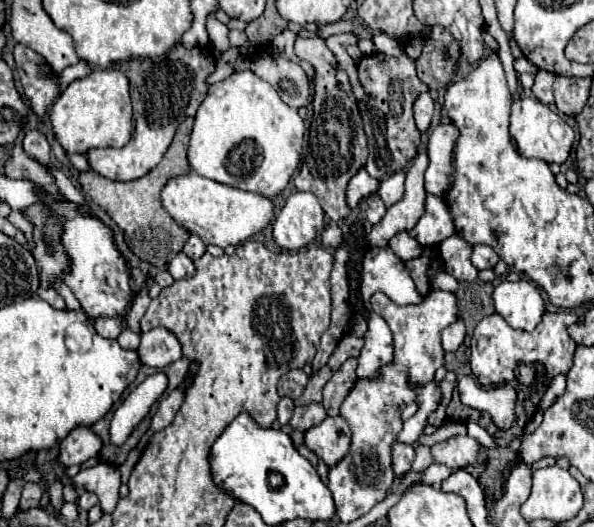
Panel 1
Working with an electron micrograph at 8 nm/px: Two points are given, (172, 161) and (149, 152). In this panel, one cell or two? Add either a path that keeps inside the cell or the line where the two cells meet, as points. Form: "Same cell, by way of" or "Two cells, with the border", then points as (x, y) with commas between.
Two cells, with the border (100, 176), (112, 181), (121, 182), (134, 181), (134, 179), (144, 177), (146, 173), (149, 173), (160, 163), (182, 121), (187, 118), (193, 118)

